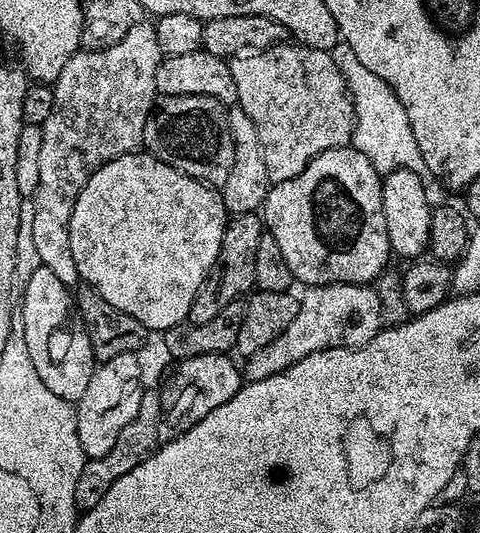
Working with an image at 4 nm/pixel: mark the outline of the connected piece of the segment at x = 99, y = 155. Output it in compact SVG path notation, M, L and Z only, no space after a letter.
M134 24L129 34L119 43L106 49L85 49L67 59L67 67L59 71L59 79L52 82L55 103L51 106L51 115L40 125L43 131L43 148L39 155L39 187L31 198L31 207L35 211L35 223L31 223L31 235L35 239L35 251L39 251L41 265L47 267L65 285L78 284L79 278L75 267L75 255L71 255L71 211L79 191L96 169L106 165L119 155L140 150L143 145L143 131L158 100L155 71L163 56L159 47L157 30L152 24Z

